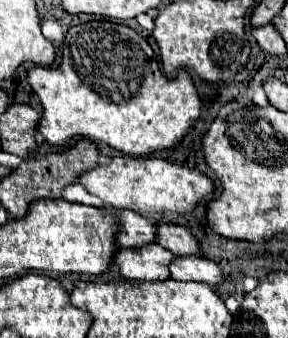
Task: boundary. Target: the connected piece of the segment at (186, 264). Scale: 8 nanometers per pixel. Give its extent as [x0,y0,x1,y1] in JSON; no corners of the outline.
[169,255,223,285]

